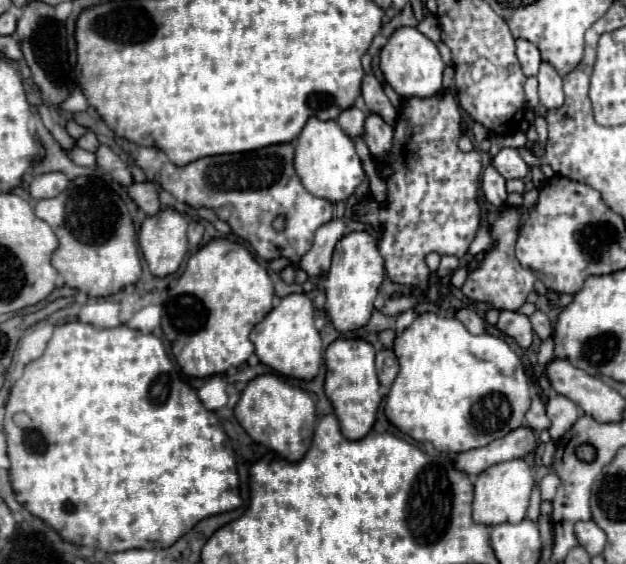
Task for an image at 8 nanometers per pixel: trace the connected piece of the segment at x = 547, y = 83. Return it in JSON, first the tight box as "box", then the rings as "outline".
{"box":[539,61,563,109],"outline":[[[543,61],[539,69],[539,101],[545,109],[557,109],[563,105],[563,79],[551,63]]]}

